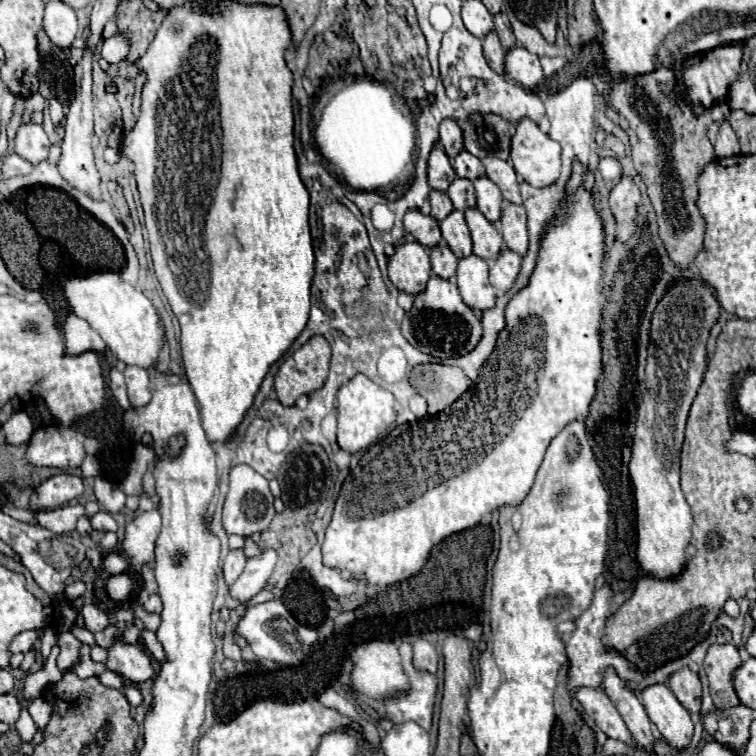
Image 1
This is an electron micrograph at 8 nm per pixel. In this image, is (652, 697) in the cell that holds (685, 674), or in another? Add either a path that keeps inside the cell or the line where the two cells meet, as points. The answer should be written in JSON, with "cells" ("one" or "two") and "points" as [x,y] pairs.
{"cells":"two","points":[[667,683],[670,686],[672,693],[674,693],[674,695],[676,696],[676,699],[678,699],[678,701],[690,712],[690,715],[694,718]]}

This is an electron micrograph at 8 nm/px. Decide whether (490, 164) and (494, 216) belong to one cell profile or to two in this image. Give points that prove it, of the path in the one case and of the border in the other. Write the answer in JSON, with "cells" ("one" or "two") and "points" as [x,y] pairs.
{"cells":"two","points":[[486,176],[498,186],[506,203]]}

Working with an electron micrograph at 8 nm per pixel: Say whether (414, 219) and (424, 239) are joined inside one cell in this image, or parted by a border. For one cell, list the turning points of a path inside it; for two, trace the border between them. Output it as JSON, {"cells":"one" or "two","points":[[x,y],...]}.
{"cells":"one","points":[[425,228]]}

